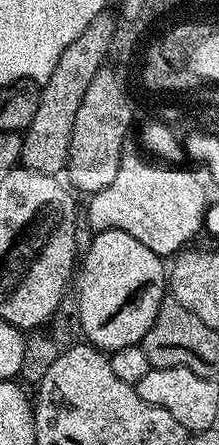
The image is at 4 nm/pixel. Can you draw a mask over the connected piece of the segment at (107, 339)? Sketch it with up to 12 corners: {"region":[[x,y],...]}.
{"region":[[116,229],[82,254],[83,337],[140,344],[169,289],[164,258]]}

